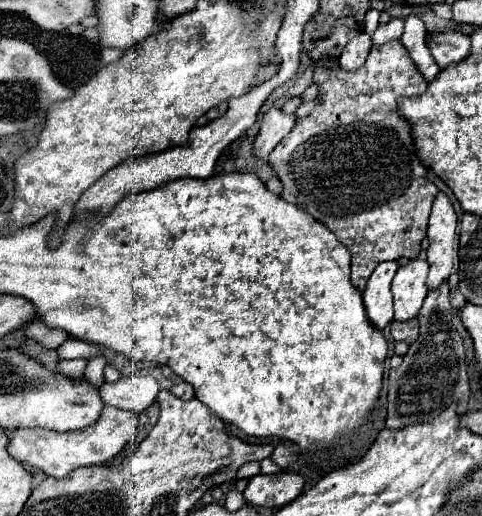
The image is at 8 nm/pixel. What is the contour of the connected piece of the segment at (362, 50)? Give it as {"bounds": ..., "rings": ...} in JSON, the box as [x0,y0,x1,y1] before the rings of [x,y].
{"bounds":[339,33,373,69],"rings":[[[359,33],[355,35],[343,49],[341,57],[339,57],[339,65],[343,69],[359,69],[363,63],[365,63],[365,57],[369,55],[373,47],[373,41],[371,41],[371,35],[367,33]]]}

